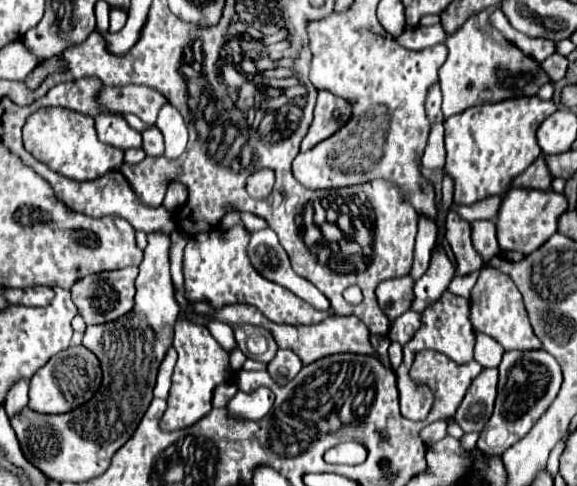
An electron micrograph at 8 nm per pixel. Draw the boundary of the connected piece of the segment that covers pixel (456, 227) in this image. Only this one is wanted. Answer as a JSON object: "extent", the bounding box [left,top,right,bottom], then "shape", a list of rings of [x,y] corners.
{"extent":[446,211,483,276],"shape":[[[456,211],[448,213],[446,241],[450,243],[456,265],[458,265],[455,275],[464,276],[466,273],[472,273],[483,266],[482,257],[474,251],[474,245],[472,245],[472,227]]]}

